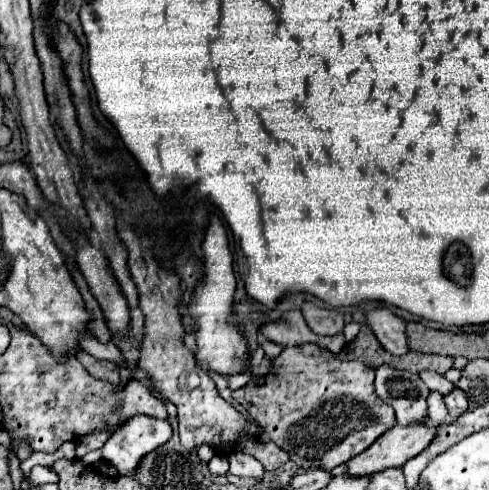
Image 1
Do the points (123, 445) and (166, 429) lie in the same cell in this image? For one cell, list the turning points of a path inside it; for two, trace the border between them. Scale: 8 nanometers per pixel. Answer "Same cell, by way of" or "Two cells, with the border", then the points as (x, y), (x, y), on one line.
Same cell, by way of (153, 441)

